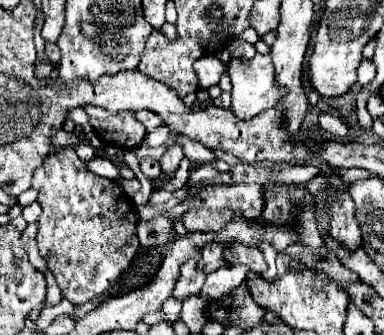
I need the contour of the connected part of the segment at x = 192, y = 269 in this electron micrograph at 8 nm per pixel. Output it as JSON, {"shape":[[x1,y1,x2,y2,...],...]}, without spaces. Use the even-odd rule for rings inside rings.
{"shape":[[200,252,196,254,196,258,182,264,182,276,180,276,178,286,174,288,172,296,184,300,188,296,200,294,200,288,202,288,202,284,206,280,206,274,202,270,198,270,198,262,200,262]]}

